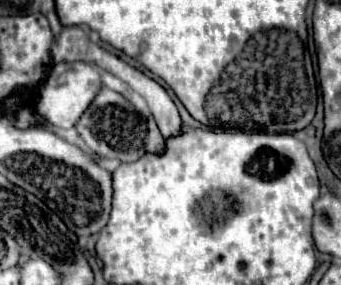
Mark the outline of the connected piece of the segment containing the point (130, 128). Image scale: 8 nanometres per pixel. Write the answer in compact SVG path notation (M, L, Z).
M107 87L99 91L91 107L83 113L83 117L77 123L77 131L85 139L87 147L105 159L117 157L121 161L135 161L143 153L163 153L165 151L165 137L161 135L153 115L141 117L123 95Z

